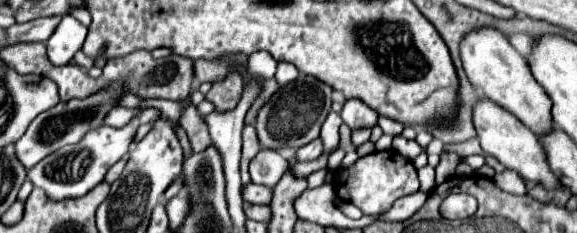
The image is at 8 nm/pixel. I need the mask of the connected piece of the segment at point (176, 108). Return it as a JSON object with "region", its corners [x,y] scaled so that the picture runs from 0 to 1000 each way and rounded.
{"region":[[[246,429],[246,438],[239,446],[239,464],[243,464],[243,472],[270,464],[270,472],[277,472],[277,489],[288,498],[291,515],[308,524],[308,498],[312,498],[319,446],[302,446],[302,438],[295,438],[295,429],[291,429],[291,438],[288,438],[288,429]]]}

